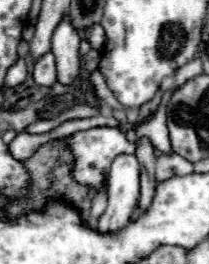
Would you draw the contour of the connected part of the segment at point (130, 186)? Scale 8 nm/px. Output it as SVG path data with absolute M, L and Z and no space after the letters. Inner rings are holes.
M118 155L108 175L108 207L98 219L102 233L120 231L132 217L140 197L140 163L134 155Z

